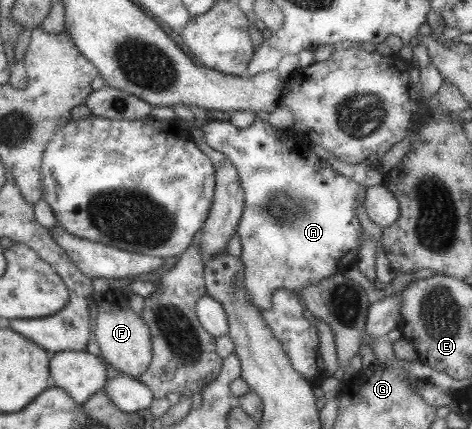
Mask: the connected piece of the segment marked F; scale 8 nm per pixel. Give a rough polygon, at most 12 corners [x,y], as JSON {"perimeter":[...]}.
{"perimeter":[[112,282],[96,304],[94,339],[107,366],[133,378],[151,362],[147,325]]}

